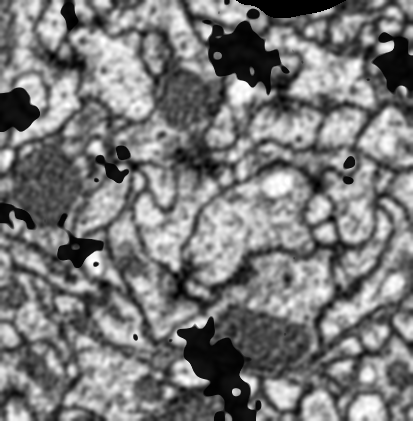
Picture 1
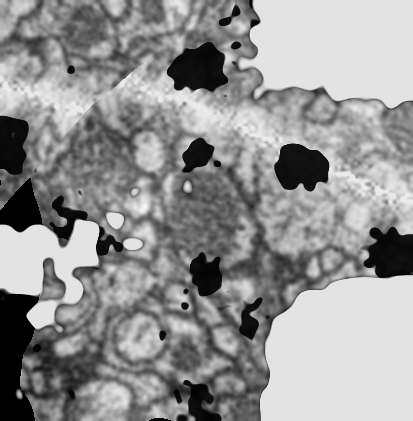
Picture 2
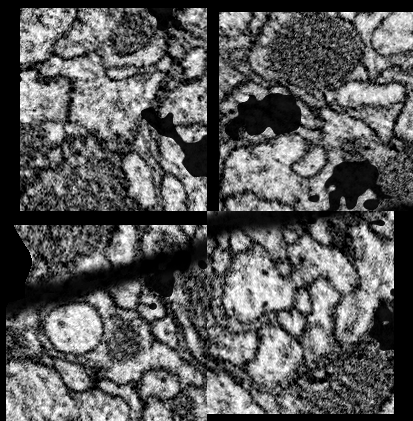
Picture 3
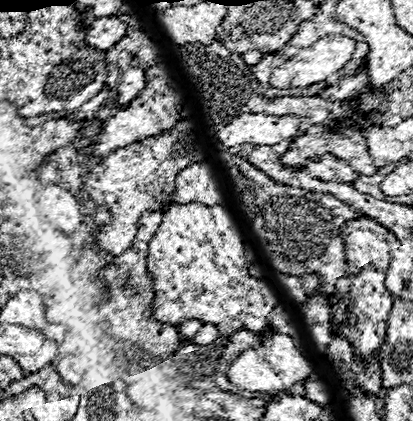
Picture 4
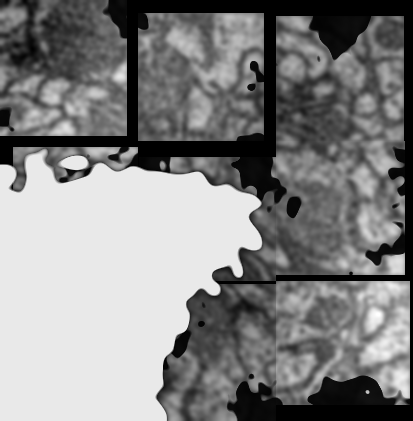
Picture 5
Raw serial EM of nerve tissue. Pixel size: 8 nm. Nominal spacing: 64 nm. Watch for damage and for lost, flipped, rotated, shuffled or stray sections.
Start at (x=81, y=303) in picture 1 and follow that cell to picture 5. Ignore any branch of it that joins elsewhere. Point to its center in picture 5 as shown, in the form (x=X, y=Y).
(x=375, y=318)

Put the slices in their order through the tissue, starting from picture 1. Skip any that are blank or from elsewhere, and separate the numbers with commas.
1, 2, 3, 4, 5

